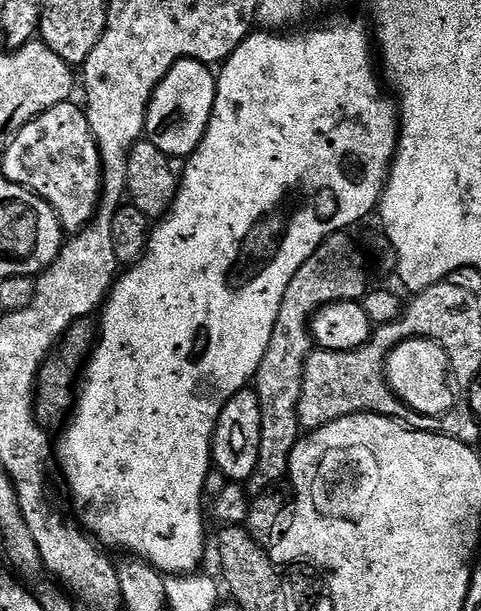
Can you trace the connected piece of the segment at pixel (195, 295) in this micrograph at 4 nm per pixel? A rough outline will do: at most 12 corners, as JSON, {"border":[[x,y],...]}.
{"border":[[356,20],[253,31],[58,440],[105,549],[204,560],[218,418],[400,135]]}

